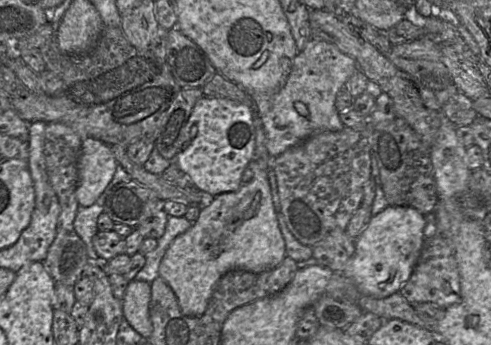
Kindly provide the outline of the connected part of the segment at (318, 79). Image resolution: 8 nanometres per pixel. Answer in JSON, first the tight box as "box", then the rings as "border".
{"box":[248,38,359,157],"border":[[[312,38],[292,60],[291,71],[280,89],[275,93],[248,93],[253,101],[254,112],[262,122],[266,135],[266,148],[270,157],[281,155],[288,148],[303,142],[315,133],[342,130],[345,126],[340,121],[339,112],[335,108],[335,100],[337,94],[344,89],[347,80],[357,70],[359,67],[356,61],[341,52],[336,45]]]}

